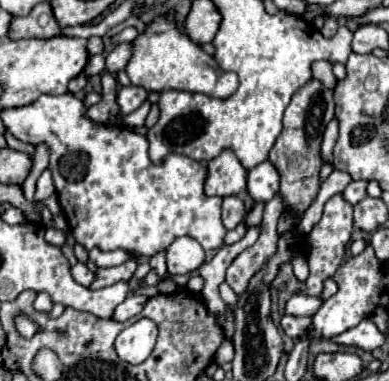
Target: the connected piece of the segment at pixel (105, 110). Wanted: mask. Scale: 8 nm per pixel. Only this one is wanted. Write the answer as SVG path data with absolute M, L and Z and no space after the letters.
M105 72L103 74L103 100L95 106L91 106L87 110L87 116L91 120L97 120L97 122L111 122L111 120L117 120L121 116L119 108L117 108L117 84L115 84L115 76Z

